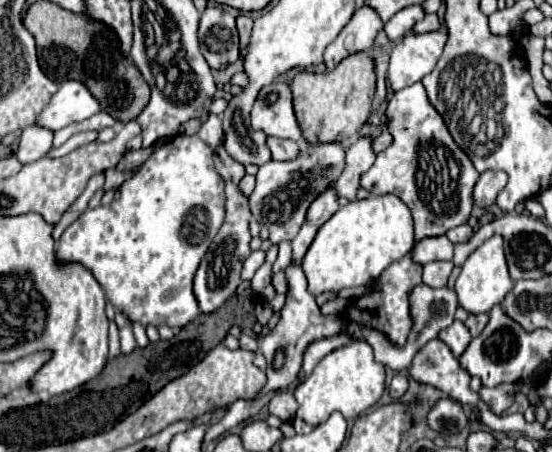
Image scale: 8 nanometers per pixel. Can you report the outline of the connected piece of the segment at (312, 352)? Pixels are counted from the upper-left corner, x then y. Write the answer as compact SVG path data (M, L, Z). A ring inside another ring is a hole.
M338 334L338 336L330 336L330 338L322 338L318 342L312 342L304 354L304 364L302 364L302 374L300 374L300 382L306 380L306 376L310 376L310 372L314 370L314 366L318 364L318 360L322 360L322 356L330 354L334 348L342 348L344 344L348 344L352 340L352 336L348 334Z

